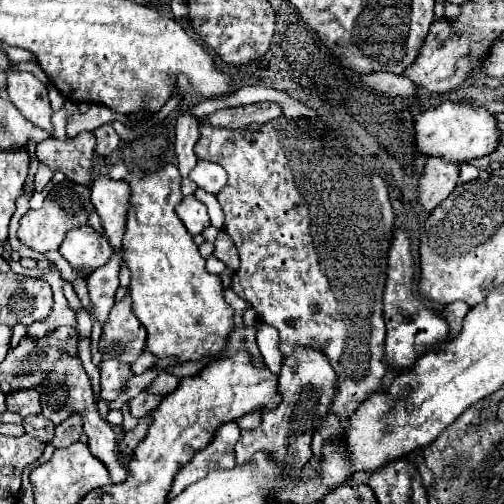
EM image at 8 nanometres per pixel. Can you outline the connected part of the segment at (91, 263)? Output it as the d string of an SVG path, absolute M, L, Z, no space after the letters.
M81 227L67 233L59 253L69 261L69 265L77 271L85 271L91 275L97 267L107 263L113 255L113 249L105 237L93 231L93 227Z

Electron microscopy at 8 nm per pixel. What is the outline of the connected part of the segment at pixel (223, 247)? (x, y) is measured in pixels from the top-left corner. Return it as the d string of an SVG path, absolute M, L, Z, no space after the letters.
M225 231L219 233L219 237L217 237L217 241L215 241L215 253L213 253L213 255L215 255L219 261L223 261L229 269L233 269L233 271L239 269L237 247L233 245L231 237L229 237Z

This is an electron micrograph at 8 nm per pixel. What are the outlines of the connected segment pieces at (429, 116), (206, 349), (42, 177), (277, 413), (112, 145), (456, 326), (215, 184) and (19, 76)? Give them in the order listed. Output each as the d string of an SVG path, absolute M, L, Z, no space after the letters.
M445 101L439 107L415 117L415 145L417 151L425 157L441 157L449 163L465 163L495 151L501 135L495 125L497 121L483 107L473 107L473 103Z
M165 163L155 171L131 169L125 181L131 187L131 207L127 213L127 231L123 237L123 261L131 271L129 293L133 297L133 313L147 329L145 347L159 359L177 357L179 363L201 361L205 357L219 357L227 347L227 337L233 331L233 309L223 299L223 285L219 275L205 269L205 259L199 255L193 237L185 231L175 207L181 203L181 175L175 165Z
M41 163L37 173L35 173L35 191L41 191L51 181L51 177L53 177L53 171Z
M301 345L295 347L293 353L283 359L279 391L283 395L281 405L277 409L263 411L263 421L257 429L241 431L241 437L235 447L237 463L245 463L255 451L275 451L275 455L283 455L283 459L287 459L289 463L299 463L301 467L311 461L311 431L329 411L331 399L337 391L337 375L325 353Z
M107 123L107 125L97 127L93 133L95 133L95 137L97 137L95 155L107 157L107 155L111 155L111 153L113 153L113 151L119 147L119 143L121 143L119 135L115 133L115 129L113 129L109 123Z
M459 301L447 305L447 307L441 311L441 317L449 323L449 335L451 335L451 337L459 335L461 323L463 323L463 317L465 317L467 311L469 311L469 307L467 307L465 303L459 303Z
M197 161L195 169L189 173L189 177L197 183L197 187L209 191L209 193L219 193L225 183L227 183L227 173L221 165L211 163L211 161Z
M7 71L7 93L13 105L21 111L25 119L35 123L37 127L45 131L53 131L51 115L53 109L49 105L47 89L45 85L35 79L31 73L19 73L19 71Z

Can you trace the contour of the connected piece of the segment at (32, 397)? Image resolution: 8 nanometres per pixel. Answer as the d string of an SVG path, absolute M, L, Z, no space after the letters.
M15 389L15 391L7 393L5 407L7 407L7 411L13 411L21 417L37 415L37 413L41 413L41 397L35 389Z

